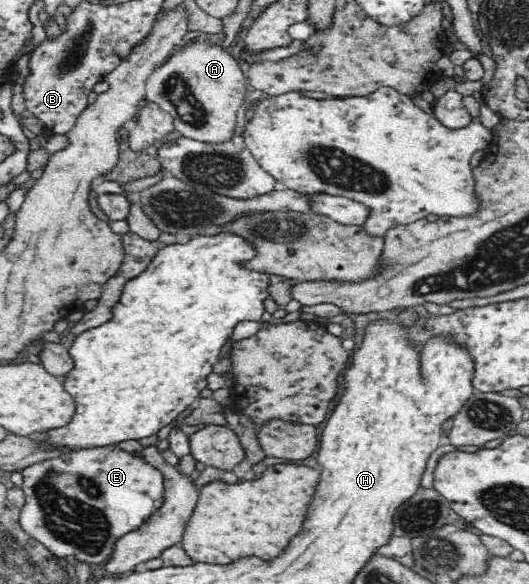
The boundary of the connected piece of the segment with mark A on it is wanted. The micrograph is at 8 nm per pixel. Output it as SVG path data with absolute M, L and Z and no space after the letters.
M207 34L190 35L183 45L176 48L175 52L173 52L159 67L156 67L149 75L146 82L146 98L157 104L163 111L169 112L169 115L171 115L174 121L174 129L181 133L183 137L197 140L198 142L205 142L206 144L221 144L221 142L225 143L225 140L231 140L234 137L235 128L237 127L236 114L238 108L243 104L243 98L245 98L247 93L245 91L245 86L247 86L248 80L243 75L243 71L241 71L237 60L227 52L227 49L223 49L220 41L215 43L211 41L211 37L209 39L206 38L206 35Z

